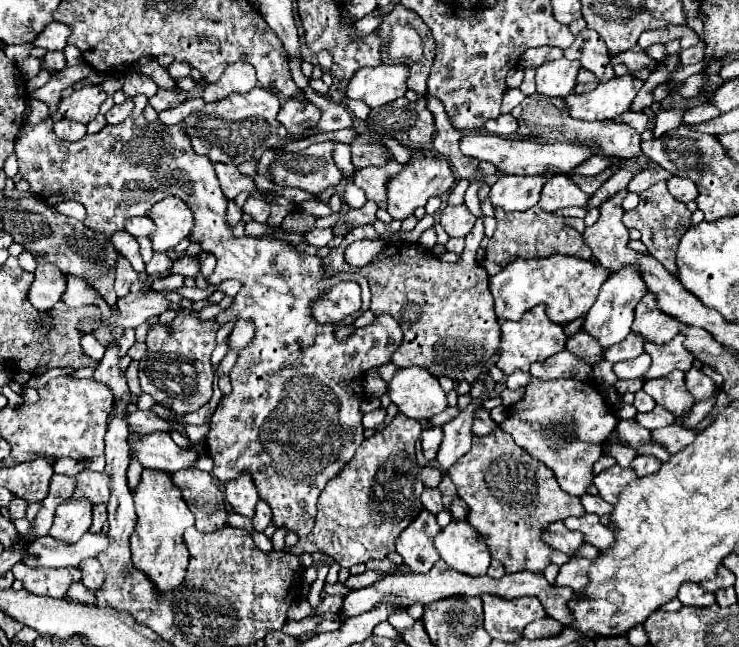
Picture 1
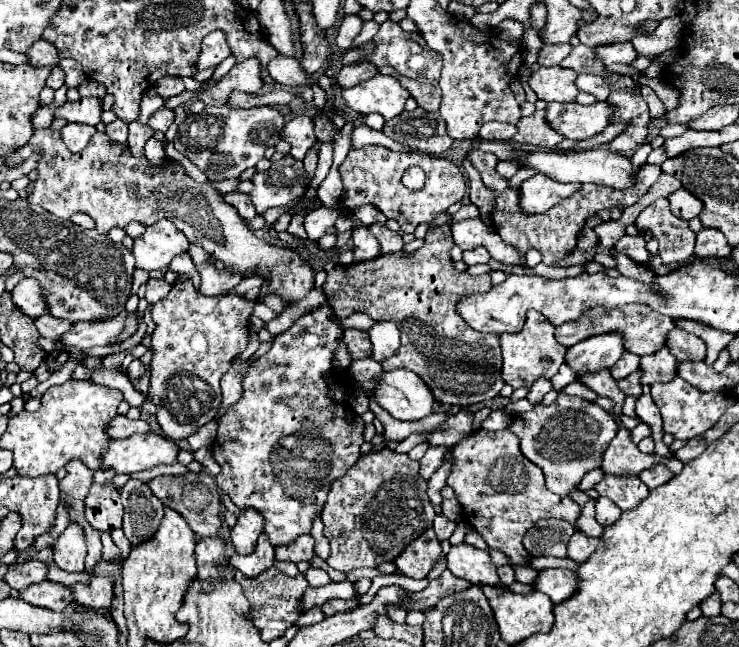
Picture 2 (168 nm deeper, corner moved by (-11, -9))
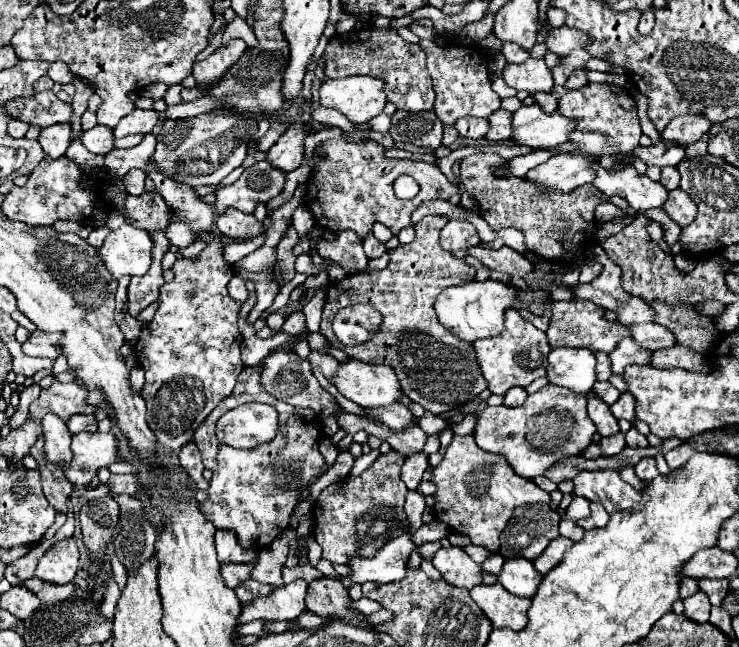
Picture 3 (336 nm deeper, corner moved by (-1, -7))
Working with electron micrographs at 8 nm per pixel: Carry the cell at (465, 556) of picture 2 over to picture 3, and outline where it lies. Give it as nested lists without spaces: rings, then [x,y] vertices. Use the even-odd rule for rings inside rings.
[[[444,546],[432,558],[434,568],[448,584],[472,590],[482,584],[482,568],[458,546]]]

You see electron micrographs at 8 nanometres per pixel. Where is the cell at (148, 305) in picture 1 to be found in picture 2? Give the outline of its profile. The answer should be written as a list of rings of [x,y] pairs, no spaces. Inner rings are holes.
[[[126,310],[120,312],[120,316],[116,318],[96,320],[96,322],[78,322],[60,336],[62,348],[64,350],[70,350],[70,348],[88,350],[92,346],[108,346],[110,340],[122,332],[124,320],[126,320]]]

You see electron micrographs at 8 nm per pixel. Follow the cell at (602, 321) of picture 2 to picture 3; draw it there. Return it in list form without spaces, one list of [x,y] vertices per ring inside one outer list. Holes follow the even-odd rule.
[[[568,300],[568,302],[554,302],[552,304],[552,318],[548,324],[548,342],[552,348],[558,346],[586,346],[590,350],[612,352],[620,340],[630,336],[630,326],[620,322],[610,322],[604,318],[604,308],[596,306],[590,300]]]

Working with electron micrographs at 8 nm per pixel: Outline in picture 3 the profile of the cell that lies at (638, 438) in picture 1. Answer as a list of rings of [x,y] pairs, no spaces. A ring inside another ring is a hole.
[[[634,426],[628,430],[628,434],[626,434],[626,446],[630,446],[630,448],[646,448],[648,446],[648,440],[646,440],[646,436],[642,436]]]

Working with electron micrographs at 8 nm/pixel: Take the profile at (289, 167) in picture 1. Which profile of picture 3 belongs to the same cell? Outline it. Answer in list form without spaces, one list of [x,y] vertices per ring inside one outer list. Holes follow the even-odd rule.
[[[268,160],[256,162],[254,166],[246,168],[234,184],[216,190],[216,212],[222,214],[222,210],[234,206],[244,214],[252,214],[258,204],[266,204],[278,196],[284,188],[284,182],[286,172],[270,166]]]

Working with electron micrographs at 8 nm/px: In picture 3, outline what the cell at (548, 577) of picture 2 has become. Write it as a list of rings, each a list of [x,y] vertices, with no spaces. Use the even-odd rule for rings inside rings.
[[[510,558],[504,562],[502,572],[498,574],[498,582],[514,596],[524,596],[524,598],[534,598],[542,574],[534,568],[532,560],[526,558]]]

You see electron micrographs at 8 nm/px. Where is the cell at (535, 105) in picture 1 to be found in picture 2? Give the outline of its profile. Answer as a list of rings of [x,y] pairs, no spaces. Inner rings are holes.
[[[536,110],[532,116],[528,118],[520,118],[516,124],[518,132],[512,138],[514,144],[520,146],[532,146],[532,148],[542,148],[542,150],[550,150],[554,148],[558,142],[562,142],[564,138],[560,138],[558,132],[554,132],[550,128],[550,124],[544,120],[544,110]]]

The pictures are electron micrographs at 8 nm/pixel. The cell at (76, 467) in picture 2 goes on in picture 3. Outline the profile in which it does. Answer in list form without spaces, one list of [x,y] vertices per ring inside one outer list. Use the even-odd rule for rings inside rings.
[[[48,414],[44,418],[42,426],[44,426],[44,440],[46,440],[44,458],[46,458],[46,462],[64,470],[62,466],[66,466],[72,460],[72,450],[70,450],[72,434],[70,434],[68,426],[54,414]]]

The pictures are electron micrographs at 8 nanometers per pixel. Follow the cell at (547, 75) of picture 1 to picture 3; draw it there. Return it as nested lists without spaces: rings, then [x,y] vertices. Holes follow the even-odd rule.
[[[530,58],[530,62],[524,64],[506,64],[502,78],[506,80],[508,86],[516,90],[524,90],[528,94],[552,92],[554,88],[552,72],[548,70],[546,62],[534,58]]]

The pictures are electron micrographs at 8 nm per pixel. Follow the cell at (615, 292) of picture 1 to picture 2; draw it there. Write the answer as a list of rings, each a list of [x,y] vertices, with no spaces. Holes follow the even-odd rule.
[[[618,334],[592,336],[570,346],[564,360],[576,372],[576,378],[580,378],[584,372],[600,372],[612,368],[612,364],[622,356],[622,342],[624,340]]]

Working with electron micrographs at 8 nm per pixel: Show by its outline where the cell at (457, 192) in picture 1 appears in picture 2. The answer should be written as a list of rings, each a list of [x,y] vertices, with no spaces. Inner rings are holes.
[[[506,160],[506,162],[498,162],[498,166],[496,166],[496,172],[500,174],[500,176],[504,176],[504,178],[512,178],[516,172],[518,172],[518,162],[516,160]]]

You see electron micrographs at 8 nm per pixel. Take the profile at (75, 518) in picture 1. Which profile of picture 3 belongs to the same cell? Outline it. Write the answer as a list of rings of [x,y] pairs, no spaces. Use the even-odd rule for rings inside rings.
[[[72,536],[64,538],[64,540],[52,544],[46,550],[46,554],[40,558],[36,576],[42,578],[44,582],[68,584],[76,576],[78,560],[80,560],[80,552],[78,552],[76,540]]]

